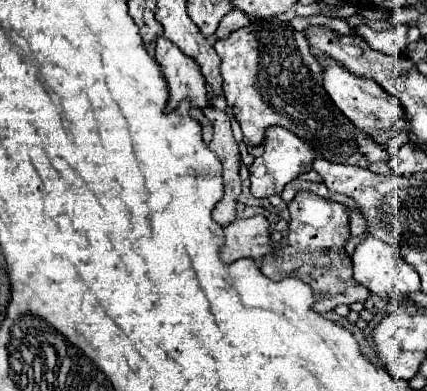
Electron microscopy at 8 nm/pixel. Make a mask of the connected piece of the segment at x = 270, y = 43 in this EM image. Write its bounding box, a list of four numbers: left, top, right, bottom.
[218,17,388,167]

